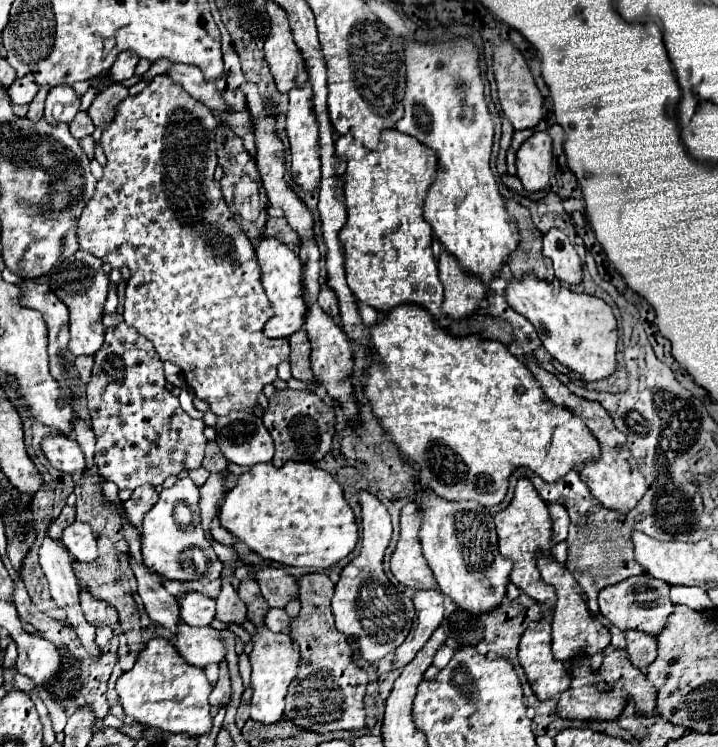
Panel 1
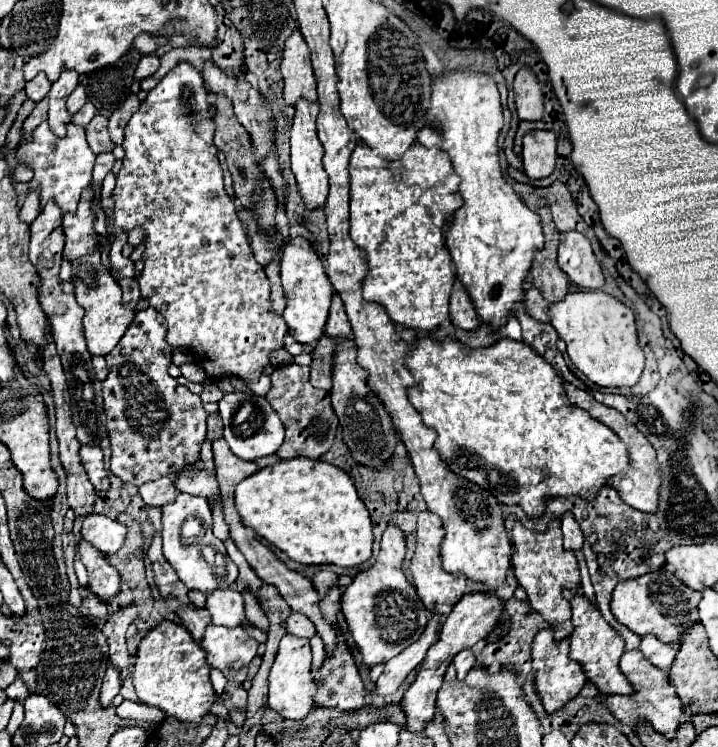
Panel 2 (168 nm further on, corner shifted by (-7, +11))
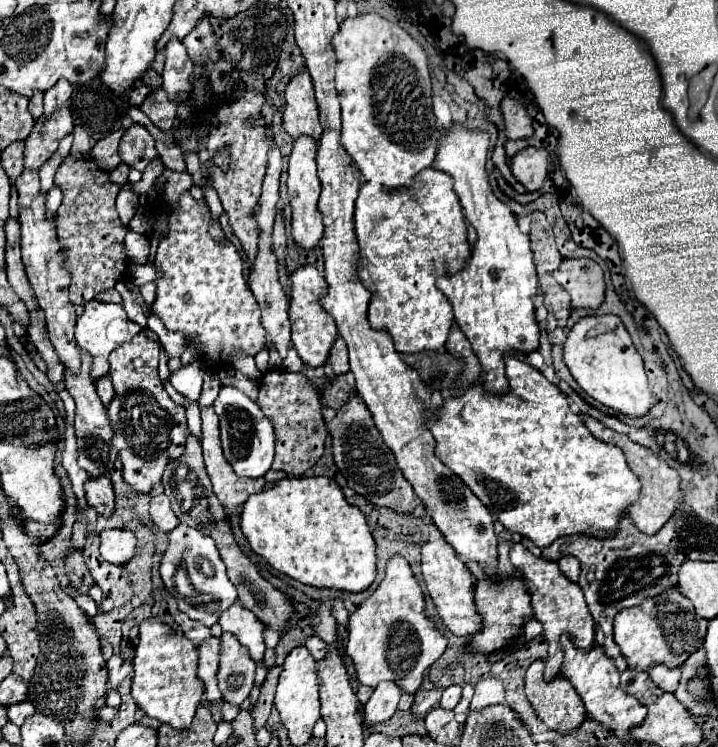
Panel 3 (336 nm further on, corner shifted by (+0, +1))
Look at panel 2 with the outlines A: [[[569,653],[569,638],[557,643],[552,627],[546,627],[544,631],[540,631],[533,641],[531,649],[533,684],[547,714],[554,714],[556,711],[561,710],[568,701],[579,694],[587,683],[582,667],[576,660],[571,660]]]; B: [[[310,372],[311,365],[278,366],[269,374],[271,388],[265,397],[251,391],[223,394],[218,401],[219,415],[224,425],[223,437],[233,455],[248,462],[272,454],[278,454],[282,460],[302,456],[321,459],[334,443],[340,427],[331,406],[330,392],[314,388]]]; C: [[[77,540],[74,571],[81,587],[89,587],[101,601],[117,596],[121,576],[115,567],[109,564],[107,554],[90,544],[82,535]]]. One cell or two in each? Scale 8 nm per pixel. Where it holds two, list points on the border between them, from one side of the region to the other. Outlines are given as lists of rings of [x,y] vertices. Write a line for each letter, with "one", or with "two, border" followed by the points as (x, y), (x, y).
A: one
B: two, border (265, 396), (265, 399), (279, 417), (284, 429), (282, 443), (275, 451), (276, 453)
C: two, border (77, 547), (79, 559), (87, 571), (89, 586)

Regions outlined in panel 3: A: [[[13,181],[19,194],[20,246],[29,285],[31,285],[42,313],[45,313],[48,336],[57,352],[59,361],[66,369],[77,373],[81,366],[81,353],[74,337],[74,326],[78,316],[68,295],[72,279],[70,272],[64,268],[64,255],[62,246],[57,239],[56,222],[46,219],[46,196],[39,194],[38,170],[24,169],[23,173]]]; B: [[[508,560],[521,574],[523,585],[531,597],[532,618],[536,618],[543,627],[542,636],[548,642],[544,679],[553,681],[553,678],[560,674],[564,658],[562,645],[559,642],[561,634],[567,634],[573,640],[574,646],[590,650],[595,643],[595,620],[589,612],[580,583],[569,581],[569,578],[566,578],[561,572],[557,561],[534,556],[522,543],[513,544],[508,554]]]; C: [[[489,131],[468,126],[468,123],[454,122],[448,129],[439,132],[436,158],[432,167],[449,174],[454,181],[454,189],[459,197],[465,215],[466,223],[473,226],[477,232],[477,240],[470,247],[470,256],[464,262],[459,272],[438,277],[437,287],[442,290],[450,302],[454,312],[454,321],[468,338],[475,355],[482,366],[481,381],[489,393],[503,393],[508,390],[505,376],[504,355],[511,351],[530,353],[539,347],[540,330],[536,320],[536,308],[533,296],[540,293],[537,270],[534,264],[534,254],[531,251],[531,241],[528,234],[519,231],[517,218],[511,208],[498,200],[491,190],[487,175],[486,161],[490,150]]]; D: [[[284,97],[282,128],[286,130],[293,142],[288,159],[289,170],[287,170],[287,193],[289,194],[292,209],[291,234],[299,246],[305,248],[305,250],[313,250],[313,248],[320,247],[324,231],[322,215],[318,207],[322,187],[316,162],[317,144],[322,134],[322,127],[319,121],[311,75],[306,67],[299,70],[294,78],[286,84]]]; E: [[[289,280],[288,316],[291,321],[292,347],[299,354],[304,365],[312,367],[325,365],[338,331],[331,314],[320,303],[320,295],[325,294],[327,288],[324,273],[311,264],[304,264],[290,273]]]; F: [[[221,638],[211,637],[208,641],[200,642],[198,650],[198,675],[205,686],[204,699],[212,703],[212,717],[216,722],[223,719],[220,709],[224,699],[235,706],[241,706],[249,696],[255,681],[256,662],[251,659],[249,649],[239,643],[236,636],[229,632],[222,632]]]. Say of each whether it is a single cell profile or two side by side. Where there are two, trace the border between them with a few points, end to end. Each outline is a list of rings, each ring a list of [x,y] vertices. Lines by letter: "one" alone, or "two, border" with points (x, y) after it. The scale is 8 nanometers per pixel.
A: one
B: one
C: one
D: two, border (317, 141), (308, 134), (302, 134), (293, 142)
E: one
F: two, border (220, 639), (219, 659), (215, 676), (222, 698)

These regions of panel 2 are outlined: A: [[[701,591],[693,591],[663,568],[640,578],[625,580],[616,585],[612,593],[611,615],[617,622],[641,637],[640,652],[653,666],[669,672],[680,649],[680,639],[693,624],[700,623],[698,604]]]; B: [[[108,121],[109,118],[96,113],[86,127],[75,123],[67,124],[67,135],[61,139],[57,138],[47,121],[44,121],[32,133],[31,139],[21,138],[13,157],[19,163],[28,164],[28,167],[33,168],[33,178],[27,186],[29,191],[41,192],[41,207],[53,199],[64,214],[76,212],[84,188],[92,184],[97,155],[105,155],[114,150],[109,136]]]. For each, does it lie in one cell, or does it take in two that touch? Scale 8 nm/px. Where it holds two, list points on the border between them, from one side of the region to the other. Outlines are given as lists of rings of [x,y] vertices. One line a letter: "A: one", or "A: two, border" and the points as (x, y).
A: two, border (641, 637), (650, 634), (664, 643), (678, 641)
B: two, border (85, 127), (84, 132), (88, 147), (96, 155)

